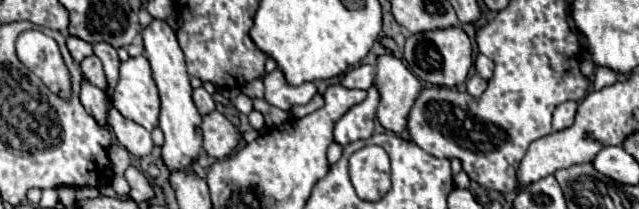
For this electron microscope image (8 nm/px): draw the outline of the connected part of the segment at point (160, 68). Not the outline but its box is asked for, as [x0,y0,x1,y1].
[142,18,202,170]

